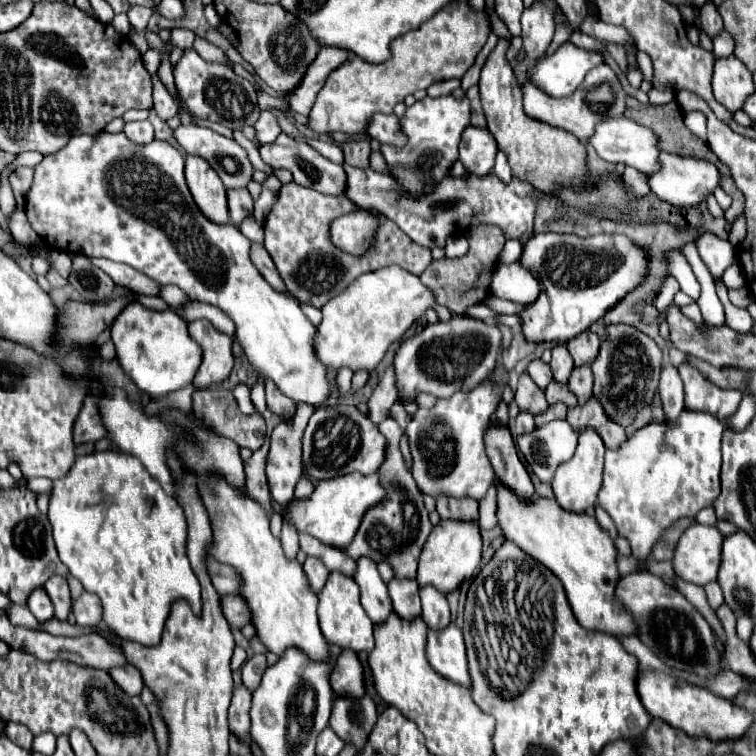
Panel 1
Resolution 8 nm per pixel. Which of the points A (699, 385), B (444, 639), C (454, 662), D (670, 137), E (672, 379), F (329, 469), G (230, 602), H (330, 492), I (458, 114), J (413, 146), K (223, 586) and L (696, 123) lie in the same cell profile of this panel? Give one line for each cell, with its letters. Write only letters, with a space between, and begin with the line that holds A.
A
B C
D
E
F
G
H
I J
K
L

